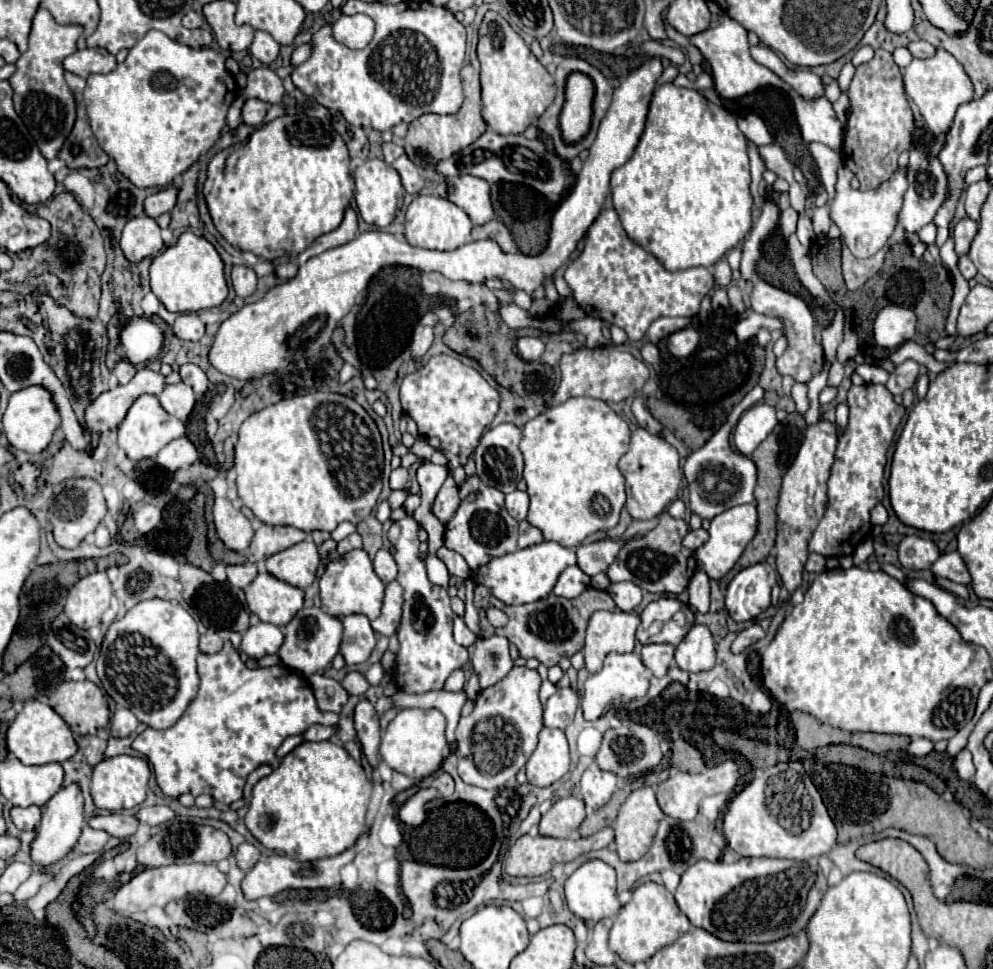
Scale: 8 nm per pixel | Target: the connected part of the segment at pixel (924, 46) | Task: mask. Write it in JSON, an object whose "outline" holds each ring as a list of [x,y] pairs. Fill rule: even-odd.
{"outline":[[[917,40],[917,42],[909,42],[907,50],[915,56],[915,58],[929,58],[931,54],[935,54],[935,48],[925,42],[925,40]]]}

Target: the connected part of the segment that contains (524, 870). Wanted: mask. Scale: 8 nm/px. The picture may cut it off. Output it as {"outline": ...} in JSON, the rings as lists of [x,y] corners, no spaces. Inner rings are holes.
{"outline":[[[603,828],[593,836],[581,836],[577,840],[571,838],[551,838],[551,836],[521,836],[509,850],[509,856],[505,860],[505,872],[509,876],[541,876],[545,872],[549,872],[553,868],[553,864],[557,862],[569,862],[575,860],[579,854],[589,852],[589,850],[597,850],[597,848],[605,848],[613,842],[613,828]]]}

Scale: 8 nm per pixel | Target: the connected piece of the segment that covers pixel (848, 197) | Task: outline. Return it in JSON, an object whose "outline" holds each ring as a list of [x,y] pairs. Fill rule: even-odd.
{"outline":[[[841,166],[837,170],[837,184],[835,184],[835,198],[831,200],[831,222],[839,226],[841,236],[845,238],[847,248],[857,256],[857,258],[869,258],[875,252],[879,252],[887,238],[893,234],[895,226],[897,226],[897,214],[901,210],[903,204],[903,196],[907,192],[907,166],[905,168],[897,168],[893,172],[893,176],[883,182],[879,188],[869,190],[869,192],[861,192],[861,190],[853,190],[851,188],[851,178],[853,172],[845,166]]]}

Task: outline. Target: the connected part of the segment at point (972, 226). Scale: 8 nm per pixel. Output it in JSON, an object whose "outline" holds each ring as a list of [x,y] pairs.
{"outline":[[[963,218],[953,228],[953,240],[955,240],[955,252],[961,256],[969,250],[973,238],[977,234],[977,222],[971,218]]]}

